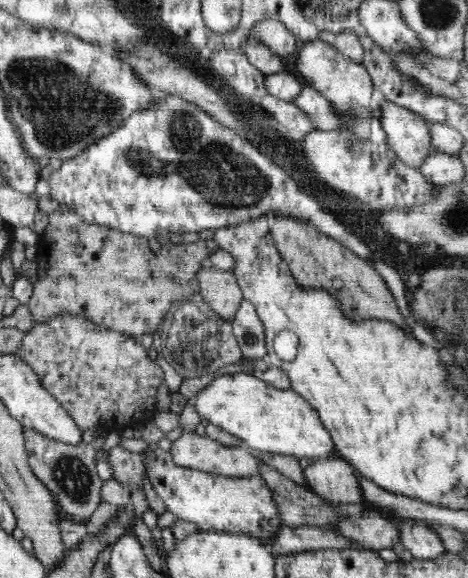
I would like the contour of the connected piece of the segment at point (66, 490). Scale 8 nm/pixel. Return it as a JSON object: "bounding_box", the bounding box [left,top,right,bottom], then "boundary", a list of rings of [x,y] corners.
{"bounding_box":[24,428,104,523],"boundary":[[[30,428],[24,429],[24,438],[29,466],[52,496],[59,500],[57,504],[63,517],[73,522],[88,523],[102,502],[101,487],[104,483],[97,474],[95,457],[91,457],[91,445],[82,442],[73,446],[45,437]]]}

